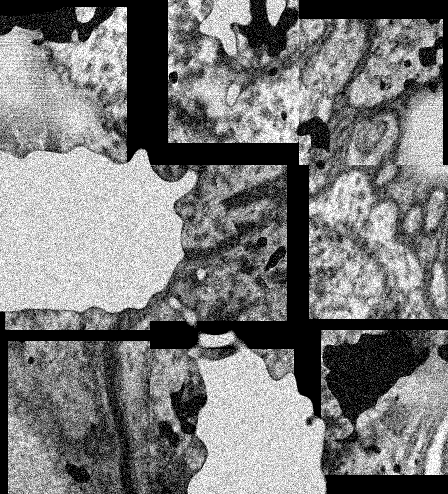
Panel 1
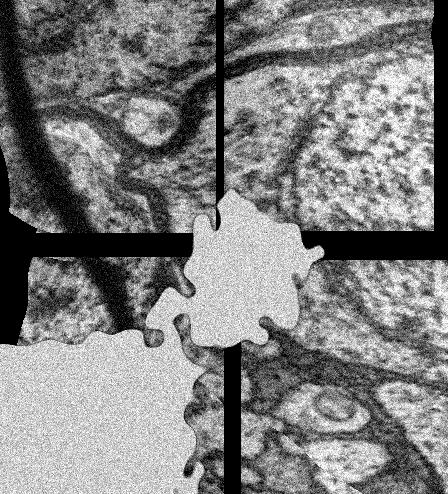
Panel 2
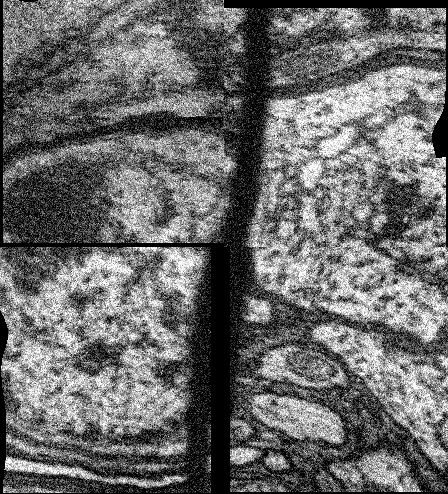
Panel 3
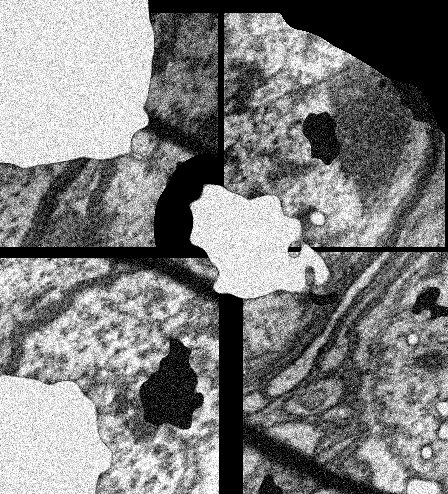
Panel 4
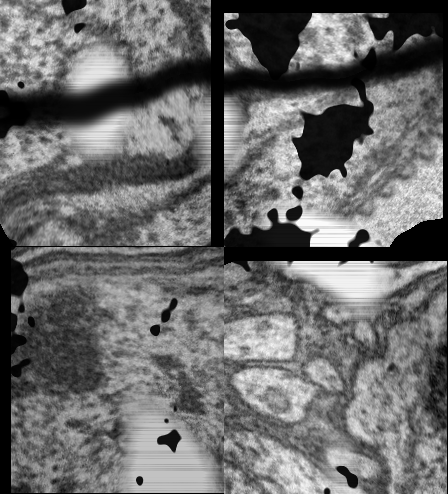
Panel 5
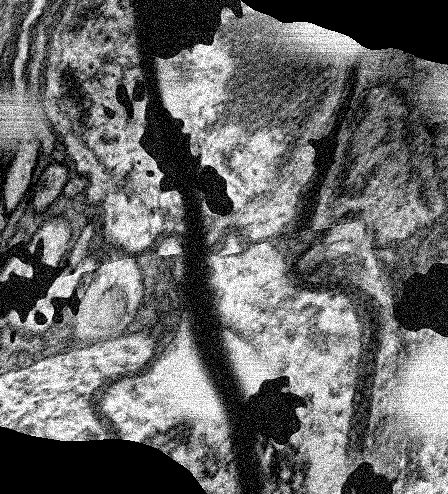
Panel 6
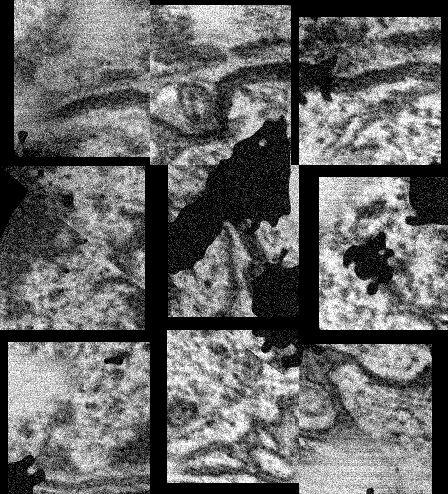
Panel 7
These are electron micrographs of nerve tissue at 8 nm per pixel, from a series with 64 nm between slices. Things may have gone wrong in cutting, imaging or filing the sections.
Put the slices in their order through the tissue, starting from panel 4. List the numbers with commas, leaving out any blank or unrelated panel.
4, 3, 6, 7, 1, 2, 5

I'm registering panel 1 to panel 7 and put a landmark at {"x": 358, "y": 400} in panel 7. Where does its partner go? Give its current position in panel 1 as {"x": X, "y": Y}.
{"x": 372, "y": 96}

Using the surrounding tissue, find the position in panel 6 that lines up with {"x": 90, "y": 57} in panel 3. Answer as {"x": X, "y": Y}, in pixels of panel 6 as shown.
{"x": 407, "y": 159}

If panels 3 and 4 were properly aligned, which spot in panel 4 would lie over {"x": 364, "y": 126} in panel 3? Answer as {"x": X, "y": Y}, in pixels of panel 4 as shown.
{"x": 204, "y": 466}

